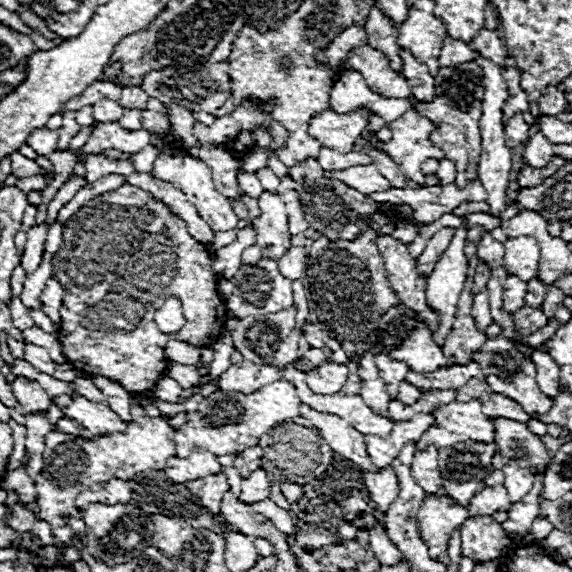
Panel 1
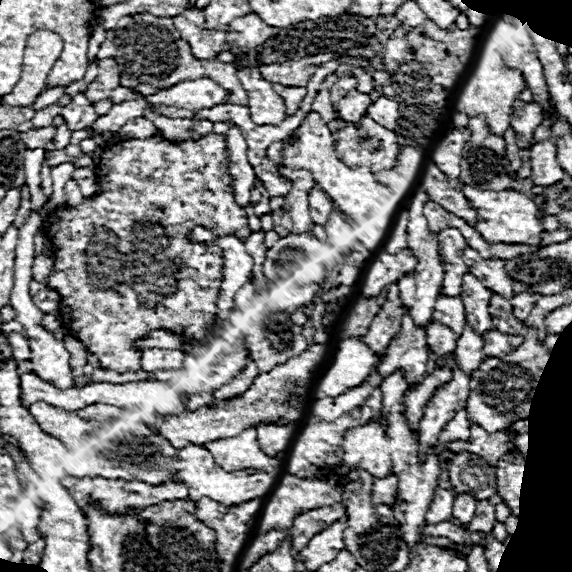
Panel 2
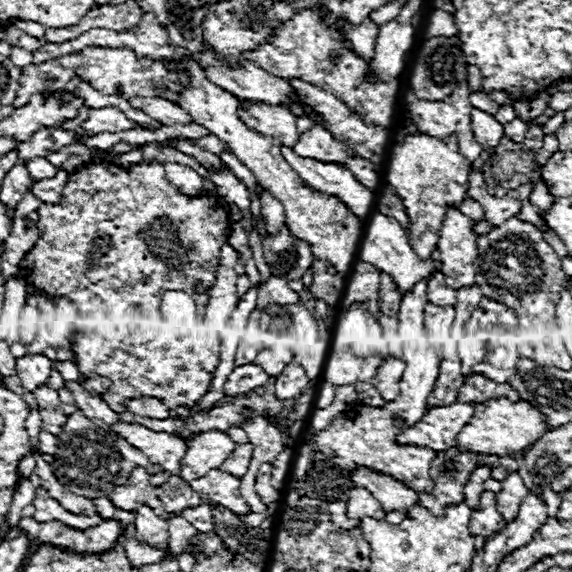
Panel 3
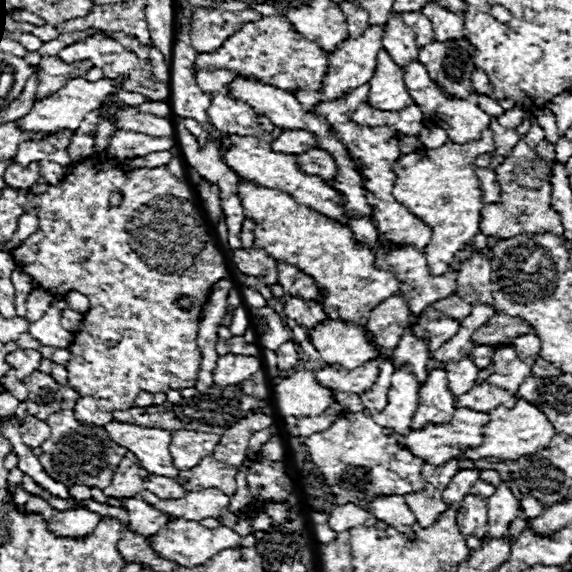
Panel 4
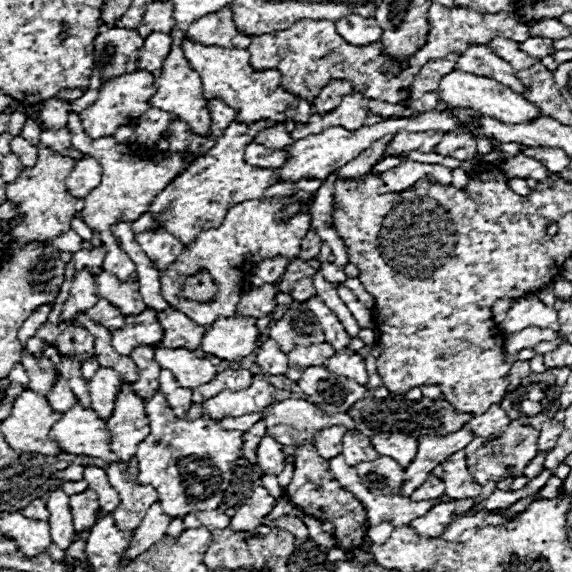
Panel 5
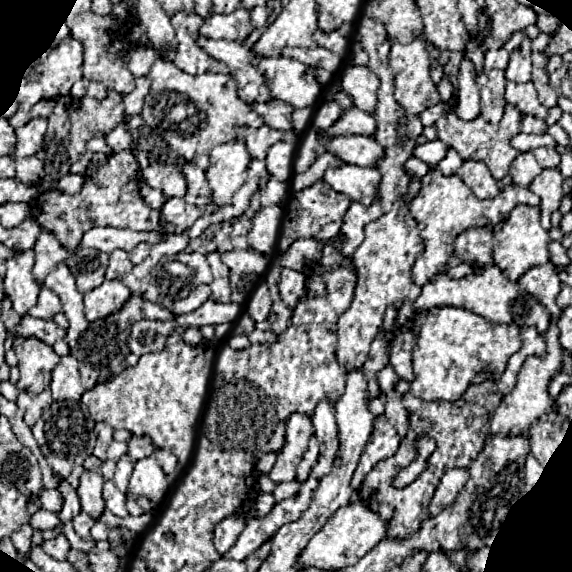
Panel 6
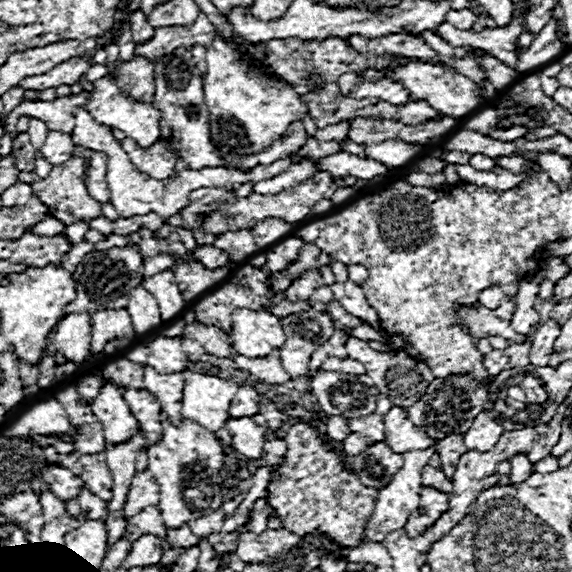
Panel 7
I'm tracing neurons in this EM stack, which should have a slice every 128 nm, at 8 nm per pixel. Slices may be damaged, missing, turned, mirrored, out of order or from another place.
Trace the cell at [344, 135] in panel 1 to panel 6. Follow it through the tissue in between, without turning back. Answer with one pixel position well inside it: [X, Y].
[384, 439]

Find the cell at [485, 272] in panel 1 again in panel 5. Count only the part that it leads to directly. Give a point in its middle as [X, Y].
[102, 313]

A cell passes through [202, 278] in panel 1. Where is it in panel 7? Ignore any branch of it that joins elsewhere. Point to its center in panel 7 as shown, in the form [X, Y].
[421, 251]

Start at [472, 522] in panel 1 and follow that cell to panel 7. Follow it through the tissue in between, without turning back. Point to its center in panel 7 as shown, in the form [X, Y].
[60, 481]

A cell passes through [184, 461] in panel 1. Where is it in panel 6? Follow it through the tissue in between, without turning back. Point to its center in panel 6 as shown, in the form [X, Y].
[109, 296]

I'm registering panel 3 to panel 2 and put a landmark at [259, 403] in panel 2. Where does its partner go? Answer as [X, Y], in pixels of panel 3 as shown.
[294, 177]

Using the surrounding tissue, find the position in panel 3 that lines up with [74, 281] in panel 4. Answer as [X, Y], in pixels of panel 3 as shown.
[69, 286]

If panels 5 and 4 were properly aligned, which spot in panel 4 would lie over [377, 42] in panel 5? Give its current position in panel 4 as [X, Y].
[182, 45]

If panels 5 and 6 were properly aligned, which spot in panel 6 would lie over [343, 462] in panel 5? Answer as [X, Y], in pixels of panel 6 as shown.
[117, 243]

